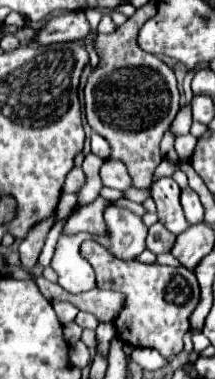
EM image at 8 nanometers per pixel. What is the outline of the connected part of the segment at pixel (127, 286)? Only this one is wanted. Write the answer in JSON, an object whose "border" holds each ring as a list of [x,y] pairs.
{"border":[[[87,240],[81,244],[81,256],[93,266],[97,274],[97,288],[117,290],[125,296],[125,308],[117,316],[115,330],[117,336],[135,348],[155,348],[163,358],[175,356],[183,350],[183,334],[189,330],[189,316],[199,302],[199,284],[191,270],[179,266],[143,264],[139,260],[115,258],[107,248],[97,244],[97,240]]]}

